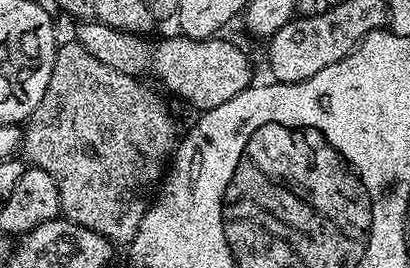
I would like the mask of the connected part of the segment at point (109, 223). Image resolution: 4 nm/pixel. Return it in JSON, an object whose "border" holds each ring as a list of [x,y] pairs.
{"border":[[[75,42],[61,43],[57,47],[54,70],[50,70],[50,82],[46,86],[46,94],[42,94],[42,102],[38,102],[38,106],[22,128],[23,159],[31,167],[46,170],[46,174],[50,174],[50,178],[54,178],[55,184],[58,185],[58,198],[60,199],[60,211],[63,219],[74,222],[78,226],[86,226],[86,230],[94,230],[94,234],[102,234],[116,246],[120,246],[120,244],[131,245],[132,240],[138,234],[138,230],[142,226],[142,218],[152,204],[154,193],[169,167],[170,157],[177,144],[176,120],[172,117],[171,110],[164,105],[163,98],[155,96],[137,77],[127,76],[102,62],[98,62],[98,58],[94,58],[94,54],[90,54],[90,50],[86,50],[81,44]]]}

